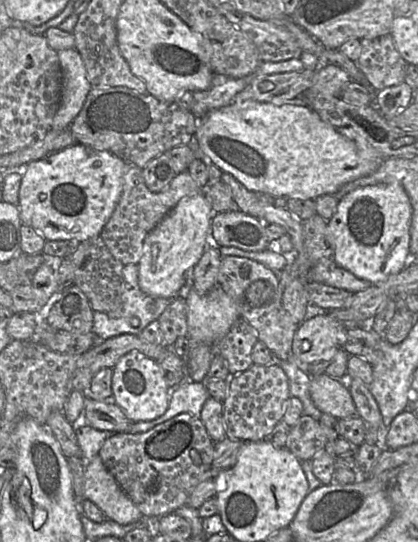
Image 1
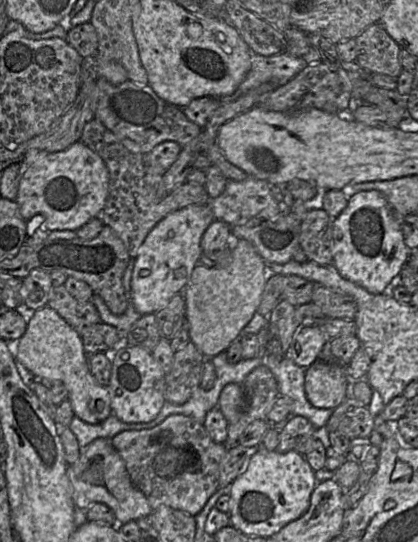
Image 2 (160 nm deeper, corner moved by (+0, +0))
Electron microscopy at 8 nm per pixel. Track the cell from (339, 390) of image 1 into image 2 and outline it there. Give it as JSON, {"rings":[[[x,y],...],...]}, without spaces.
{"rings":[[[317,359],[305,371],[307,400],[318,409],[336,409],[348,397],[348,374],[335,361]]]}

